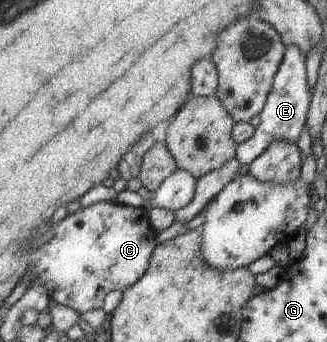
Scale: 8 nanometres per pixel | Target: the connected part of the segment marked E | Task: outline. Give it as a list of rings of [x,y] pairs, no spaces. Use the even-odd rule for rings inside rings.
[[[294,44],[284,46],[282,61],[278,66],[278,70],[276,70],[271,90],[266,96],[264,107],[260,112],[260,124],[258,124],[249,140],[238,144],[237,157],[235,159],[240,164],[250,164],[257,156],[263,153],[263,150],[270,142],[278,142],[278,140],[284,142],[286,140],[286,142],[296,144],[307,119],[310,100],[311,95],[306,84],[304,54]]]

